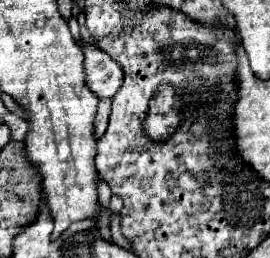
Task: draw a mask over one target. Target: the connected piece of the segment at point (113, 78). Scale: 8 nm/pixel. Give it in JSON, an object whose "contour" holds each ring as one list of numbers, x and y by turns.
{"contour":[[82,43,86,85,96,97,114,97,122,85,122,67,92,43]]}

